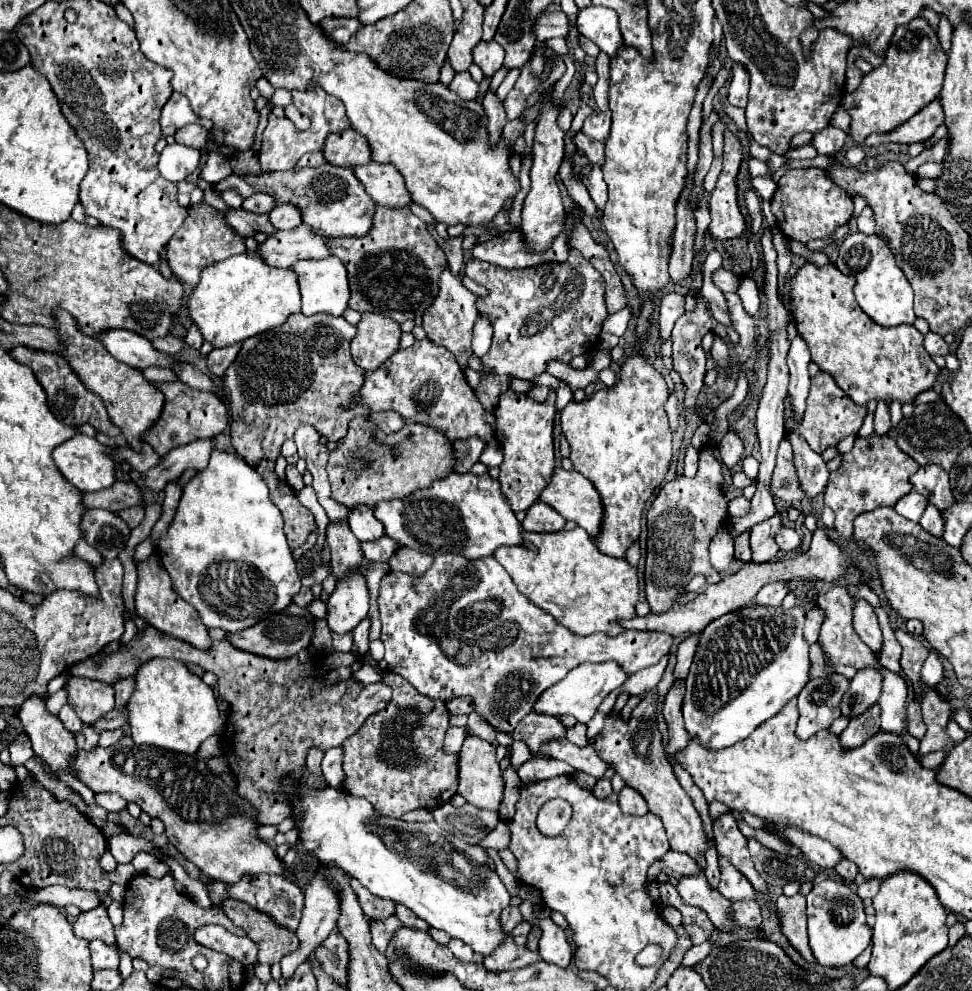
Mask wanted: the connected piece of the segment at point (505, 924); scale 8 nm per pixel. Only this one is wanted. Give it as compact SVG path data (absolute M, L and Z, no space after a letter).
M508 906L508 908L502 912L502 916L500 916L502 932L506 932L506 934L510 934L518 922L522 922L522 914L520 914L520 910L518 910L518 908Z

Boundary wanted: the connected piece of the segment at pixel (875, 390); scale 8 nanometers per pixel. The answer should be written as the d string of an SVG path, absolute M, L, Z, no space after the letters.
M806 262L788 282L790 312L796 322L798 334L802 336L802 340L806 340L806 346L812 354L812 362L816 362L822 372L828 372L856 404L866 404L868 400L912 402L920 392L932 388L940 372L940 368L934 364L934 360L930 358L930 354L922 344L924 336L910 324L892 328L878 326L862 312L862 308L858 308L852 288L854 288L854 278L838 272L834 264L816 266L812 262Z

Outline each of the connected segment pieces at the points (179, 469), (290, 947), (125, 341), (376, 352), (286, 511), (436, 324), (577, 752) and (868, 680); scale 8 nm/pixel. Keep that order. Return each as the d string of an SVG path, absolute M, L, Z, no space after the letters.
M194 440L182 448L174 448L174 452L162 458L162 464L158 468L152 468L150 472L144 474L146 488L158 492L158 490L164 490L168 482L178 480L184 474L184 470L206 468L210 452L214 448L216 448L214 440Z
M224 900L222 904L226 916L240 926L250 940L258 946L258 962L276 964L282 956L286 956L298 948L298 938L294 932L280 928L270 920L270 916L250 908L250 904L240 900Z
M112 328L112 330L100 332L98 340L106 346L106 350L116 360L120 360L136 370L144 370L146 366L152 366L152 364L172 368L172 364L176 362L176 358L154 350L150 340L138 336L136 332L130 332L130 330Z
M364 312L356 328L358 334L350 344L350 352L354 362L366 372L388 360L396 352L402 336L398 322L372 312Z
M262 458L256 466L256 472L264 478L270 490L270 500L278 506L284 516L284 532L290 548L298 548L306 542L308 536L316 530L314 516L308 508L300 504L296 492L276 476L274 462Z
M446 268L438 280L438 296L434 298L434 304L428 308L428 312L422 316L422 320L424 320L422 328L426 330L426 338L438 346L448 348L454 354L454 358L458 360L458 364L462 368L466 368L466 360L472 356L470 340L472 340L472 326L474 326L476 318L478 318L476 296L464 288L460 276L454 276Z
M550 740L550 744L542 744L538 750L538 756L550 756L556 760L564 760L576 770L582 770L586 774L592 774L594 778L602 778L606 772L606 764L600 760L600 756L594 752L590 744L584 748L578 748L576 744L570 744L568 740Z
M872 668L858 670L856 676L850 680L846 696L842 696L840 704L842 716L846 718L860 716L878 702L880 692L882 692L882 676L878 676L878 670Z

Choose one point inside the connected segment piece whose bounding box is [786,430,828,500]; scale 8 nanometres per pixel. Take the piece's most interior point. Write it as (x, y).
(812, 472)

